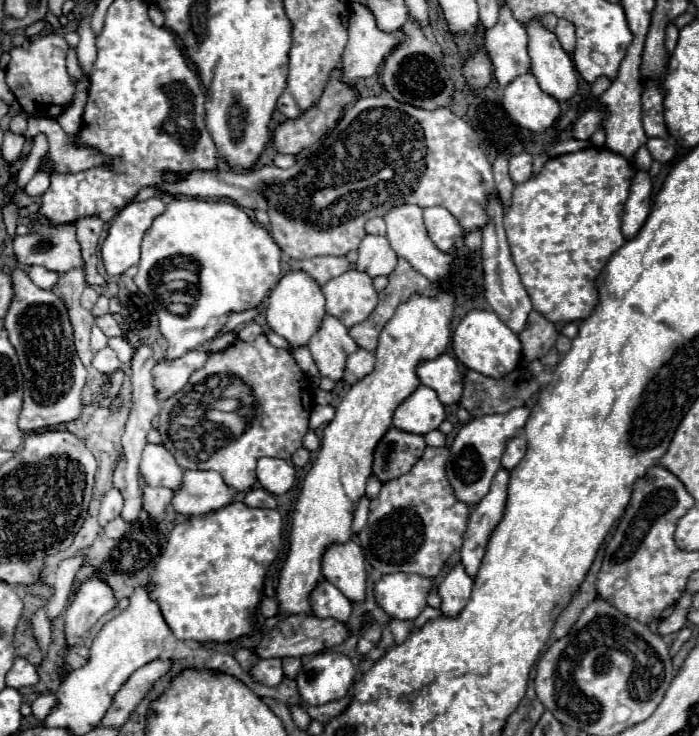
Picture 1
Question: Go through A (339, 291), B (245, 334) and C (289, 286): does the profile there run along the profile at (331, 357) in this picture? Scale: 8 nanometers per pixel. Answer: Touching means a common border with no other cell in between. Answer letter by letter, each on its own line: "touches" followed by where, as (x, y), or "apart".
A: touches (338, 320)
B: apart
C: touches (316, 329)

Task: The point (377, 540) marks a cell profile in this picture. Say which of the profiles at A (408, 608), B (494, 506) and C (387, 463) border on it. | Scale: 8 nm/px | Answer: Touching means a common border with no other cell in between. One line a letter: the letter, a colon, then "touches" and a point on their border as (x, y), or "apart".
A: touches (408, 572)
B: touches (465, 529)
C: touches (409, 470)

